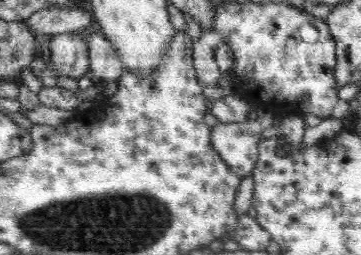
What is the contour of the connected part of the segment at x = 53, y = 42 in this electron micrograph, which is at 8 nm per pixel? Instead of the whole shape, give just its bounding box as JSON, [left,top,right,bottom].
[39,31,90,87]

